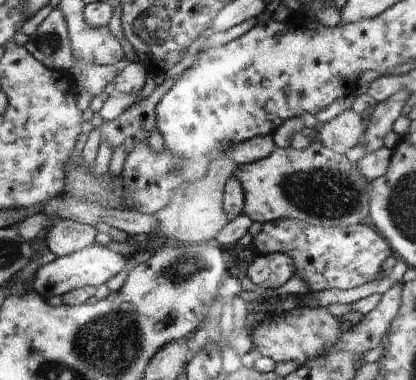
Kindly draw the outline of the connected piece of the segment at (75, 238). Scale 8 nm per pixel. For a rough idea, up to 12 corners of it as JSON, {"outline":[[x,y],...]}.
{"outline":[[62,219],[45,244],[56,257],[94,245],[89,224]]}

